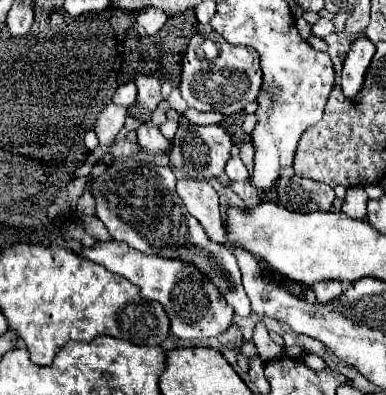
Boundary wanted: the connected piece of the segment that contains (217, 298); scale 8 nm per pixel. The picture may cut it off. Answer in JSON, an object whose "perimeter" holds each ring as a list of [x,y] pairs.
{"perimeter":[[[96,242],[92,248],[84,248],[80,256],[102,264],[110,272],[130,280],[134,286],[140,288],[142,298],[156,300],[164,306],[170,318],[170,332],[178,338],[194,340],[194,338],[210,338],[224,334],[234,322],[234,310],[222,300],[220,292],[212,288],[210,280],[202,276],[192,264],[166,260],[160,256],[146,256],[142,252],[134,252],[128,244],[122,242]]]}

